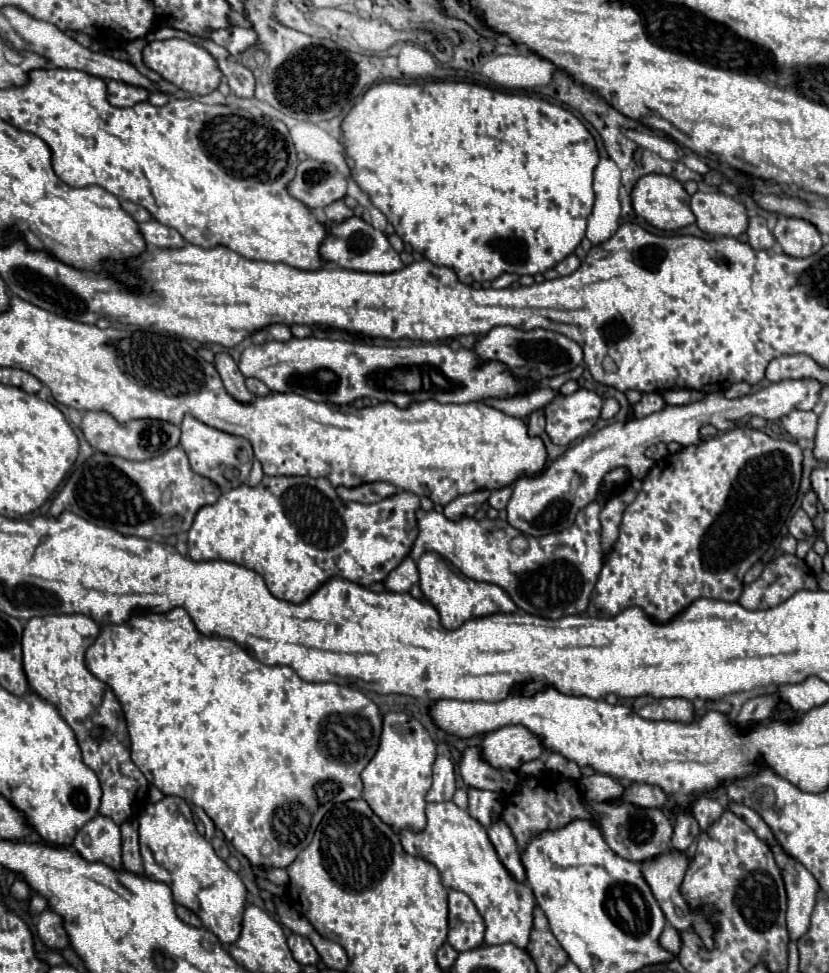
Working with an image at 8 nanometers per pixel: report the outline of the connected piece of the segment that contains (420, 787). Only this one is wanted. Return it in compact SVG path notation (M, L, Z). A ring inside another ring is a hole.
M384 714L382 736L374 758L362 770L362 798L370 808L394 830L420 832L426 826L426 792L432 786L432 764L436 760L436 744L426 728L408 714Z

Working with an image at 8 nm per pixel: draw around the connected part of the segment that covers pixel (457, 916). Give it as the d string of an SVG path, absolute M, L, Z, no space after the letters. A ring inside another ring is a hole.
M448 890L448 944L458 950L474 950L484 944L484 920L474 902L458 890Z

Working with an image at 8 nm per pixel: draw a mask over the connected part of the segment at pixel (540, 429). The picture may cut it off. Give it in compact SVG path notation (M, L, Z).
M542 410L532 412L530 418L528 418L528 434L530 436L542 436L544 434L544 424L546 424L544 412Z

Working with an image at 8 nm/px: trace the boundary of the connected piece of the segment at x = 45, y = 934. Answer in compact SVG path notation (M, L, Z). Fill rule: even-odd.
M44 910L40 914L40 920L38 920L38 936L40 940L48 946L48 948L66 948L68 946L68 936L62 928L62 918L58 914L54 914L52 910Z

